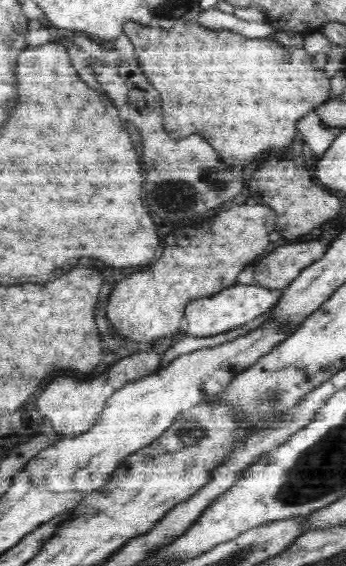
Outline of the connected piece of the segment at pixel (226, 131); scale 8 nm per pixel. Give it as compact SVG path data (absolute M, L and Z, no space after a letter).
M133 20L125 23L124 32L134 45L140 68L161 93L163 125L173 139L199 133L213 143L223 163L247 167L265 149L291 147L297 121L329 101L329 78L314 64L314 57L305 48L287 50L268 37L249 38L228 29L208 29L200 23L185 23L165 29L157 25L145 26Z

